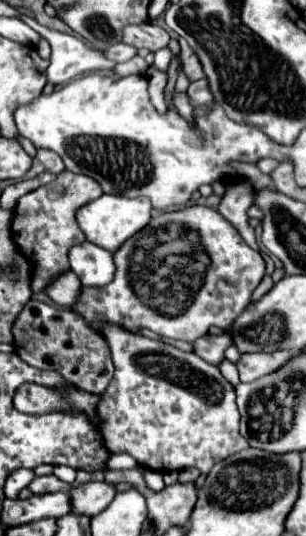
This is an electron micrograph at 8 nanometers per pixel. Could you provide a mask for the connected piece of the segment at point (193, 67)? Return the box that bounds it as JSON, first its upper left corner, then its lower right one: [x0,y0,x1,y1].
[179,38,205,80]

